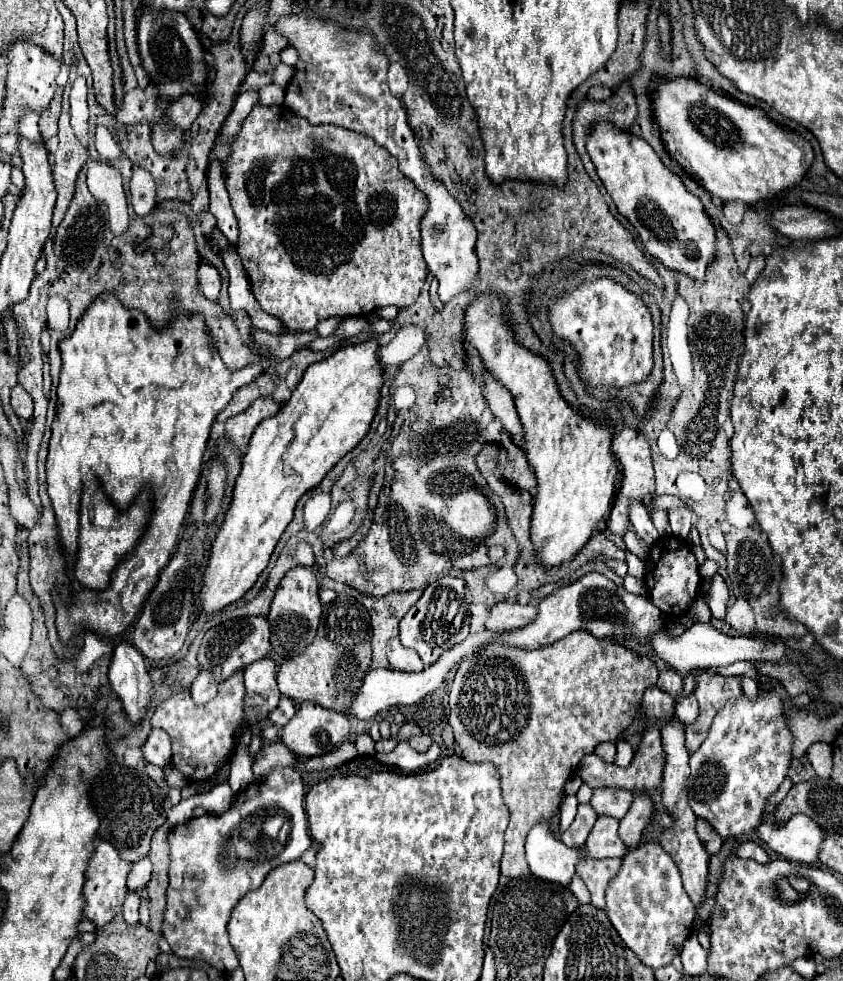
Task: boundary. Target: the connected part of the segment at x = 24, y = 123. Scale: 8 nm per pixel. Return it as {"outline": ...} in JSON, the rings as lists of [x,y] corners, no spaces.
{"outline":[[[23,110],[21,112],[21,118],[19,118],[19,134],[23,136],[23,138],[27,138],[27,140],[39,140],[39,142],[43,142],[43,138],[41,138],[41,134],[39,134],[39,124],[37,124],[37,112],[33,112],[33,110]]]}

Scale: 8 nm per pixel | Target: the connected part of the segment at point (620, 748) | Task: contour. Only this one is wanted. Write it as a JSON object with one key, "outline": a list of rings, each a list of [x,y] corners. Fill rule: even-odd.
{"outline":[[[625,740],[617,742],[617,758],[615,758],[615,764],[621,766],[621,768],[625,768],[625,766],[629,766],[631,758],[633,758],[633,748],[631,748],[631,744],[625,742]]]}

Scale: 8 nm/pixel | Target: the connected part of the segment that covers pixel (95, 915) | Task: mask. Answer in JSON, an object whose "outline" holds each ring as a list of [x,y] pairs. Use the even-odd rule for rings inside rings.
{"outline":[[[97,842],[95,852],[93,852],[93,858],[89,862],[87,880],[85,880],[85,886],[83,886],[85,918],[87,920],[93,920],[97,926],[105,926],[117,914],[121,914],[125,894],[129,892],[129,888],[127,888],[127,876],[131,872],[131,866],[133,864],[131,862],[125,862],[109,842]]]}

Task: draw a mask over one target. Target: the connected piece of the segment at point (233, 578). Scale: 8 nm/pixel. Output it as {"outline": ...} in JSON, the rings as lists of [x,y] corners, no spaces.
{"outline":[[[375,338],[359,344],[349,344],[345,348],[339,348],[325,360],[319,360],[311,364],[299,386],[293,390],[289,402],[283,404],[279,414],[263,420],[249,442],[247,454],[243,456],[243,468],[235,484],[233,502],[227,510],[225,522],[217,532],[217,538],[211,548],[209,566],[203,576],[203,586],[199,590],[197,608],[199,612],[215,612],[225,608],[227,604],[239,600],[257,580],[257,576],[267,566],[271,552],[285,532],[287,524],[293,520],[293,510],[299,502],[299,498],[319,486],[319,482],[325,478],[325,474],[347,454],[351,452],[363,436],[369,432],[373,416],[379,406],[381,388],[385,384],[385,370],[379,362],[379,344]]]}

